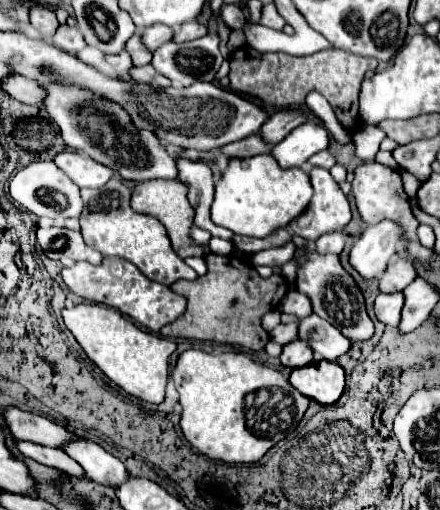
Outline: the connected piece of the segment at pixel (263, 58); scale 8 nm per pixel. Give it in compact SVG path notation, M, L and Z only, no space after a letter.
M244 45L230 55L230 89L234 93L250 95L270 107L300 107L310 91L322 93L336 115L350 113L358 105L358 87L368 69L376 69L378 61L352 55L342 49L332 49L332 55L294 57L288 53L258 53Z

